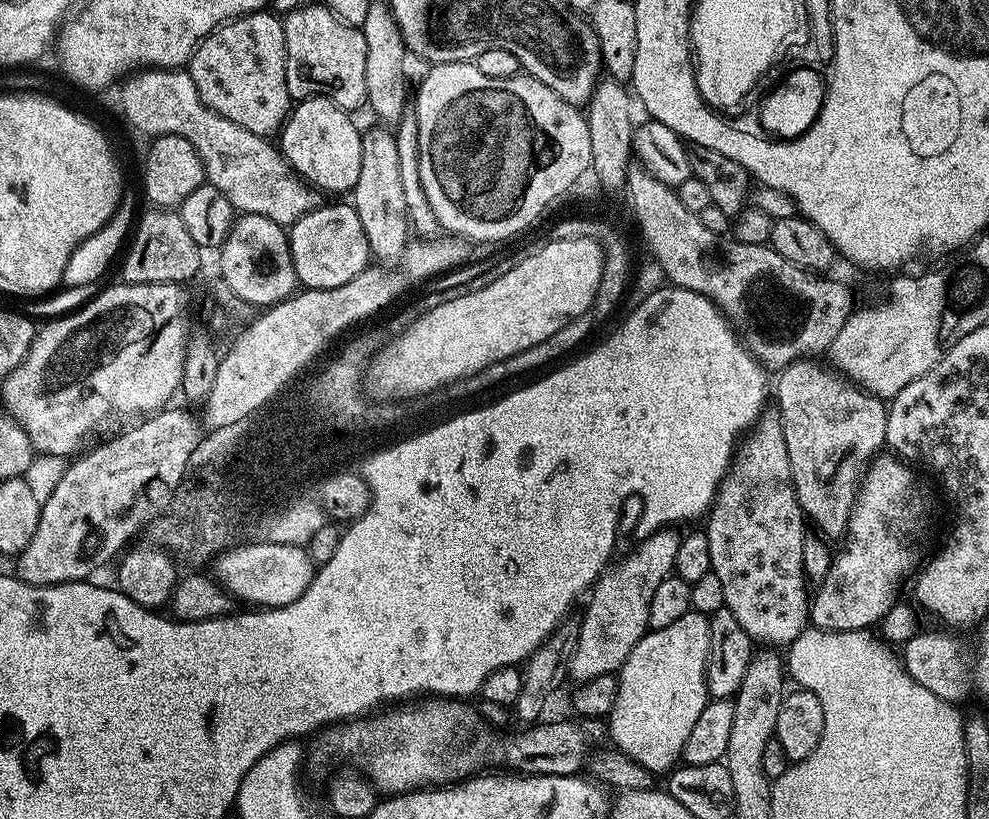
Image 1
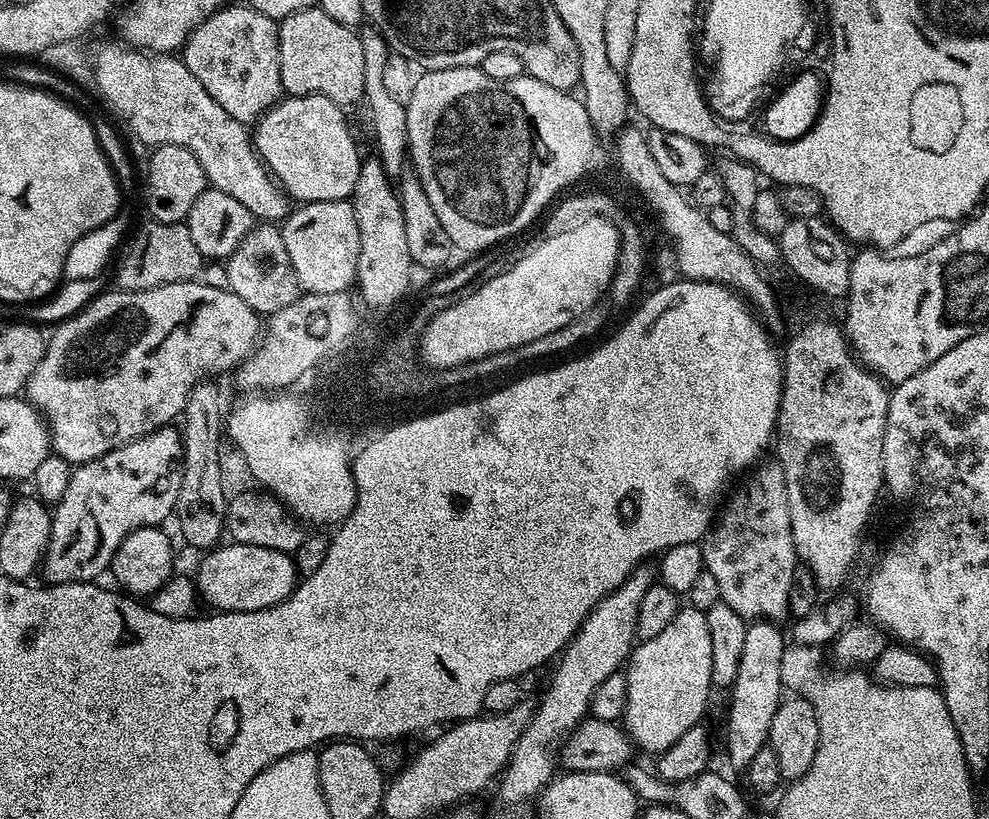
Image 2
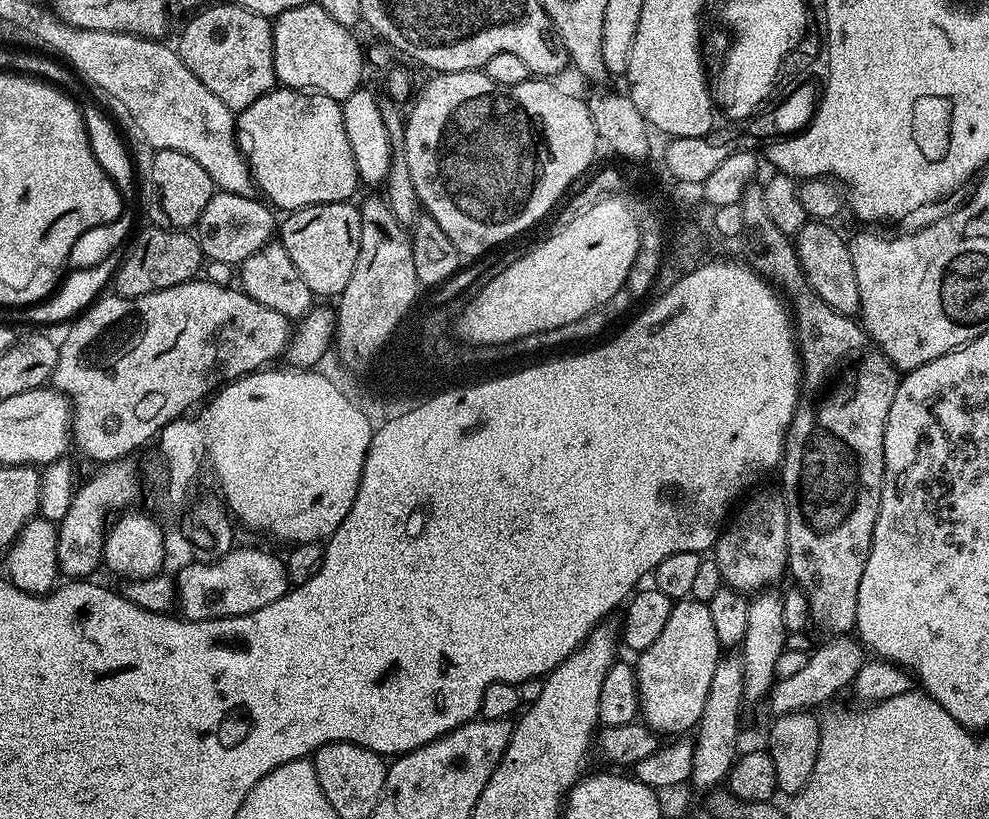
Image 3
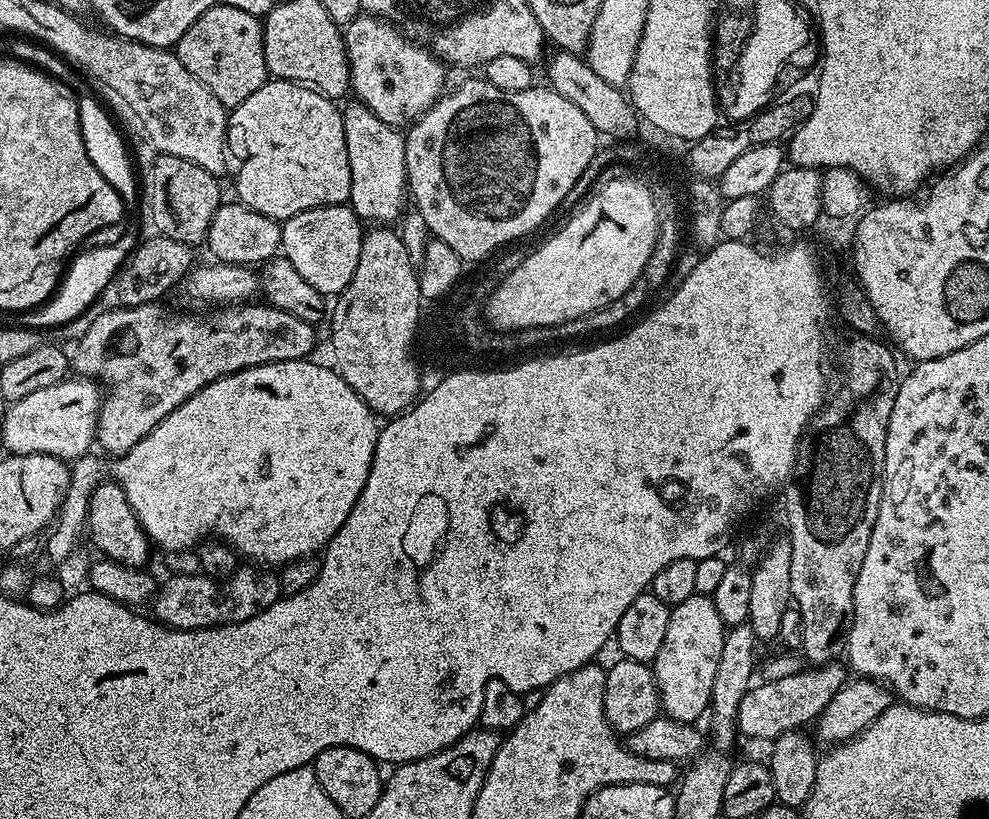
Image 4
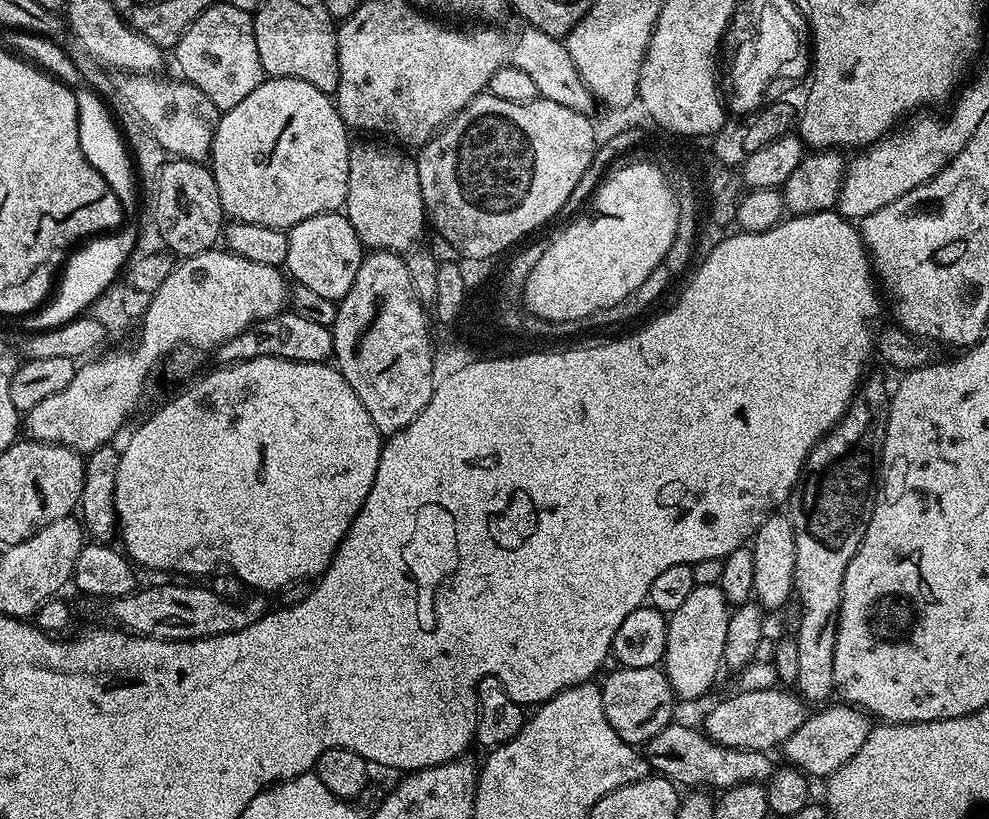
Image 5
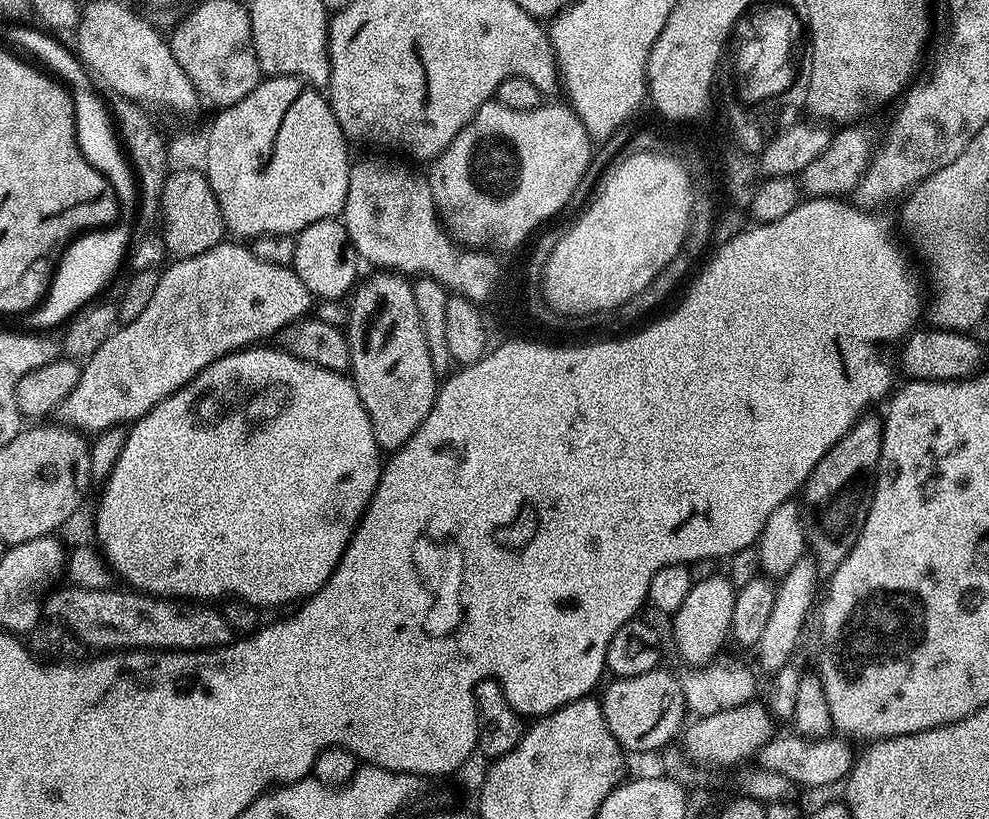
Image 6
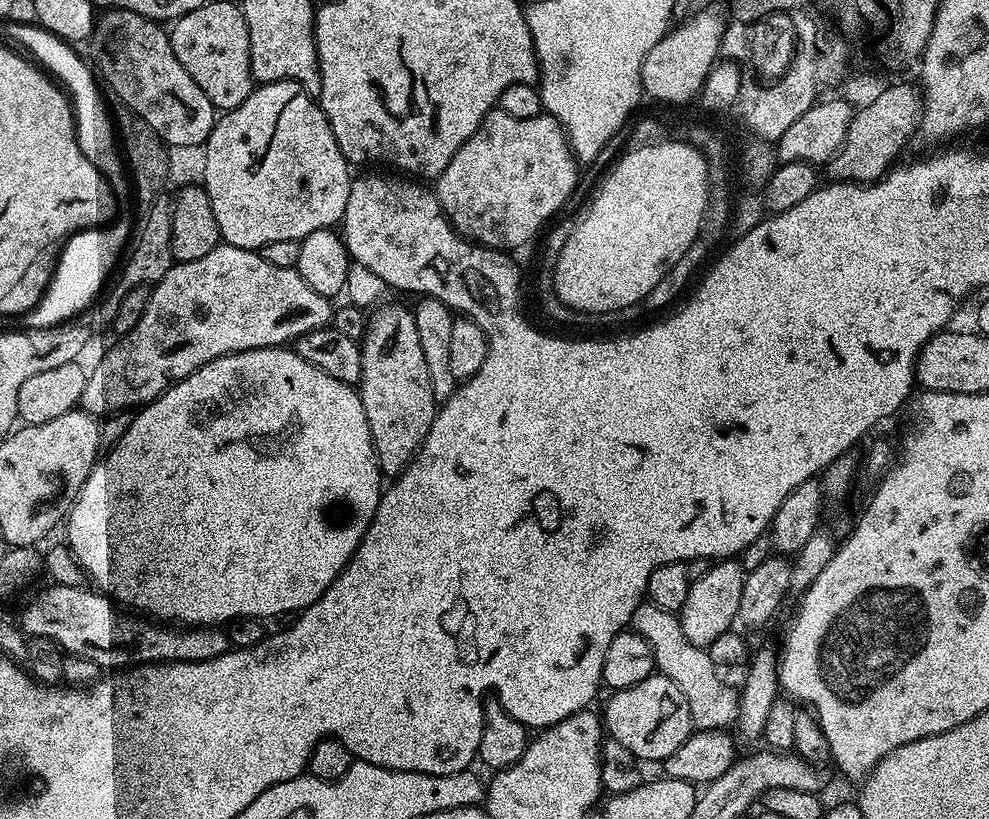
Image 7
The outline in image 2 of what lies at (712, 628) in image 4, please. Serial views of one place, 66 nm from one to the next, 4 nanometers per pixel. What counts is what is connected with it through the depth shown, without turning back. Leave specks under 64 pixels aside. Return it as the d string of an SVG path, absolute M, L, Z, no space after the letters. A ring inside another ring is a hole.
M691 606L681 607L680 612L658 634L649 640L640 640L632 649L632 655L626 664L628 678L626 706L622 717L623 727L637 749L645 748L651 754L666 751L690 726L701 723L705 719L704 707L708 704L708 691L714 688L712 683L712 635L708 625L708 617L701 609Z

